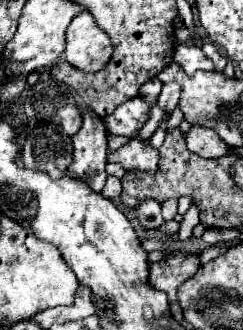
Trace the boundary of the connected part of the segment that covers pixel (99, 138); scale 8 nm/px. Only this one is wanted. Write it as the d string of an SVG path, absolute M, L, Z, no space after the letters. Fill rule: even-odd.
M84 112L84 124L78 134L72 136L74 144L74 160L68 166L68 172L72 178L78 178L86 182L94 192L100 192L104 188L104 182L108 178L106 174L106 130L102 118L98 118L94 112Z

